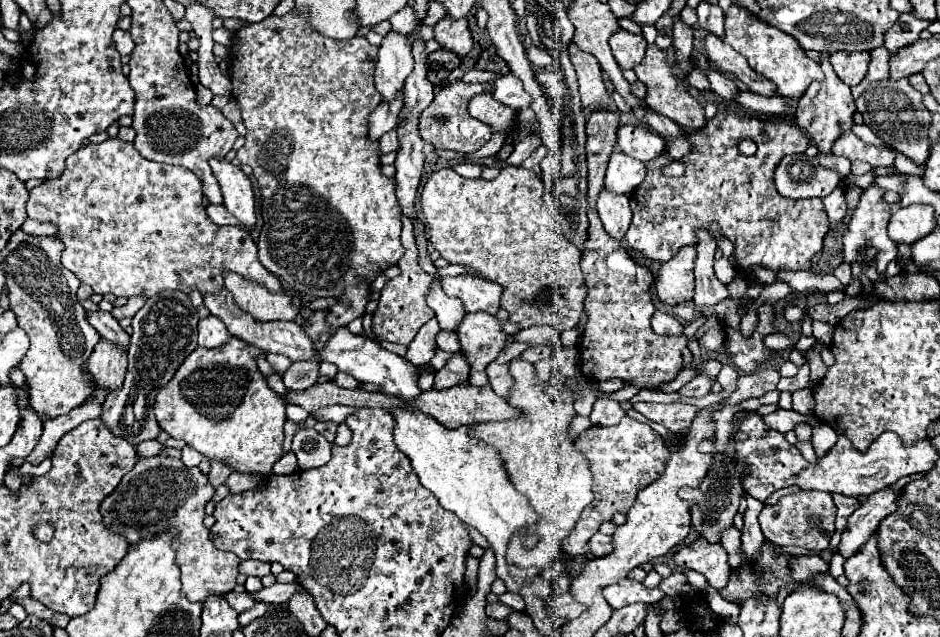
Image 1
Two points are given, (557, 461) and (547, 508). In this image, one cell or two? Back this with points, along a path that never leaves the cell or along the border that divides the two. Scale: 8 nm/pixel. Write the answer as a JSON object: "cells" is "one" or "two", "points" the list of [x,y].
{"cells":"one","points":[[562,466],[556,497]]}

